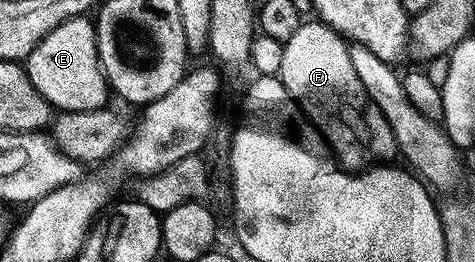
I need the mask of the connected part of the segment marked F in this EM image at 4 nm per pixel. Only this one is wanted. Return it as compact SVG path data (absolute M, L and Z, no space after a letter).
M305 21L298 28L298 32L294 32L294 36L290 36L290 40L283 43L281 50L284 51L278 55L278 81L281 87L286 91L287 97L296 99L307 121L316 127L327 149L343 169L349 172L363 172L377 164L391 163L395 159L392 157L397 157L398 154L394 132L390 132L386 116L378 112L378 108L364 93L362 80L358 80L358 72L354 72L354 64L350 64L349 43L323 22L311 21Z

